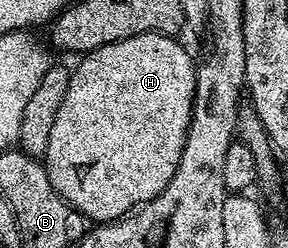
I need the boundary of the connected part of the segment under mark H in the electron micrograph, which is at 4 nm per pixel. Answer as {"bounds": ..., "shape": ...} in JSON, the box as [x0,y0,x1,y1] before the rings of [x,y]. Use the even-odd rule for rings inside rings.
{"bounds":[42,31,196,225],"shape":[[[143,31],[122,41],[107,43],[87,52],[81,59],[84,60],[76,68],[71,68],[66,97],[62,105],[58,105],[43,144],[42,162],[53,187],[67,203],[99,225],[129,214],[137,205],[159,195],[171,181],[180,164],[188,124],[192,122],[196,63],[176,37],[159,35],[156,31]],[[87,167],[88,180],[72,183]]]}

